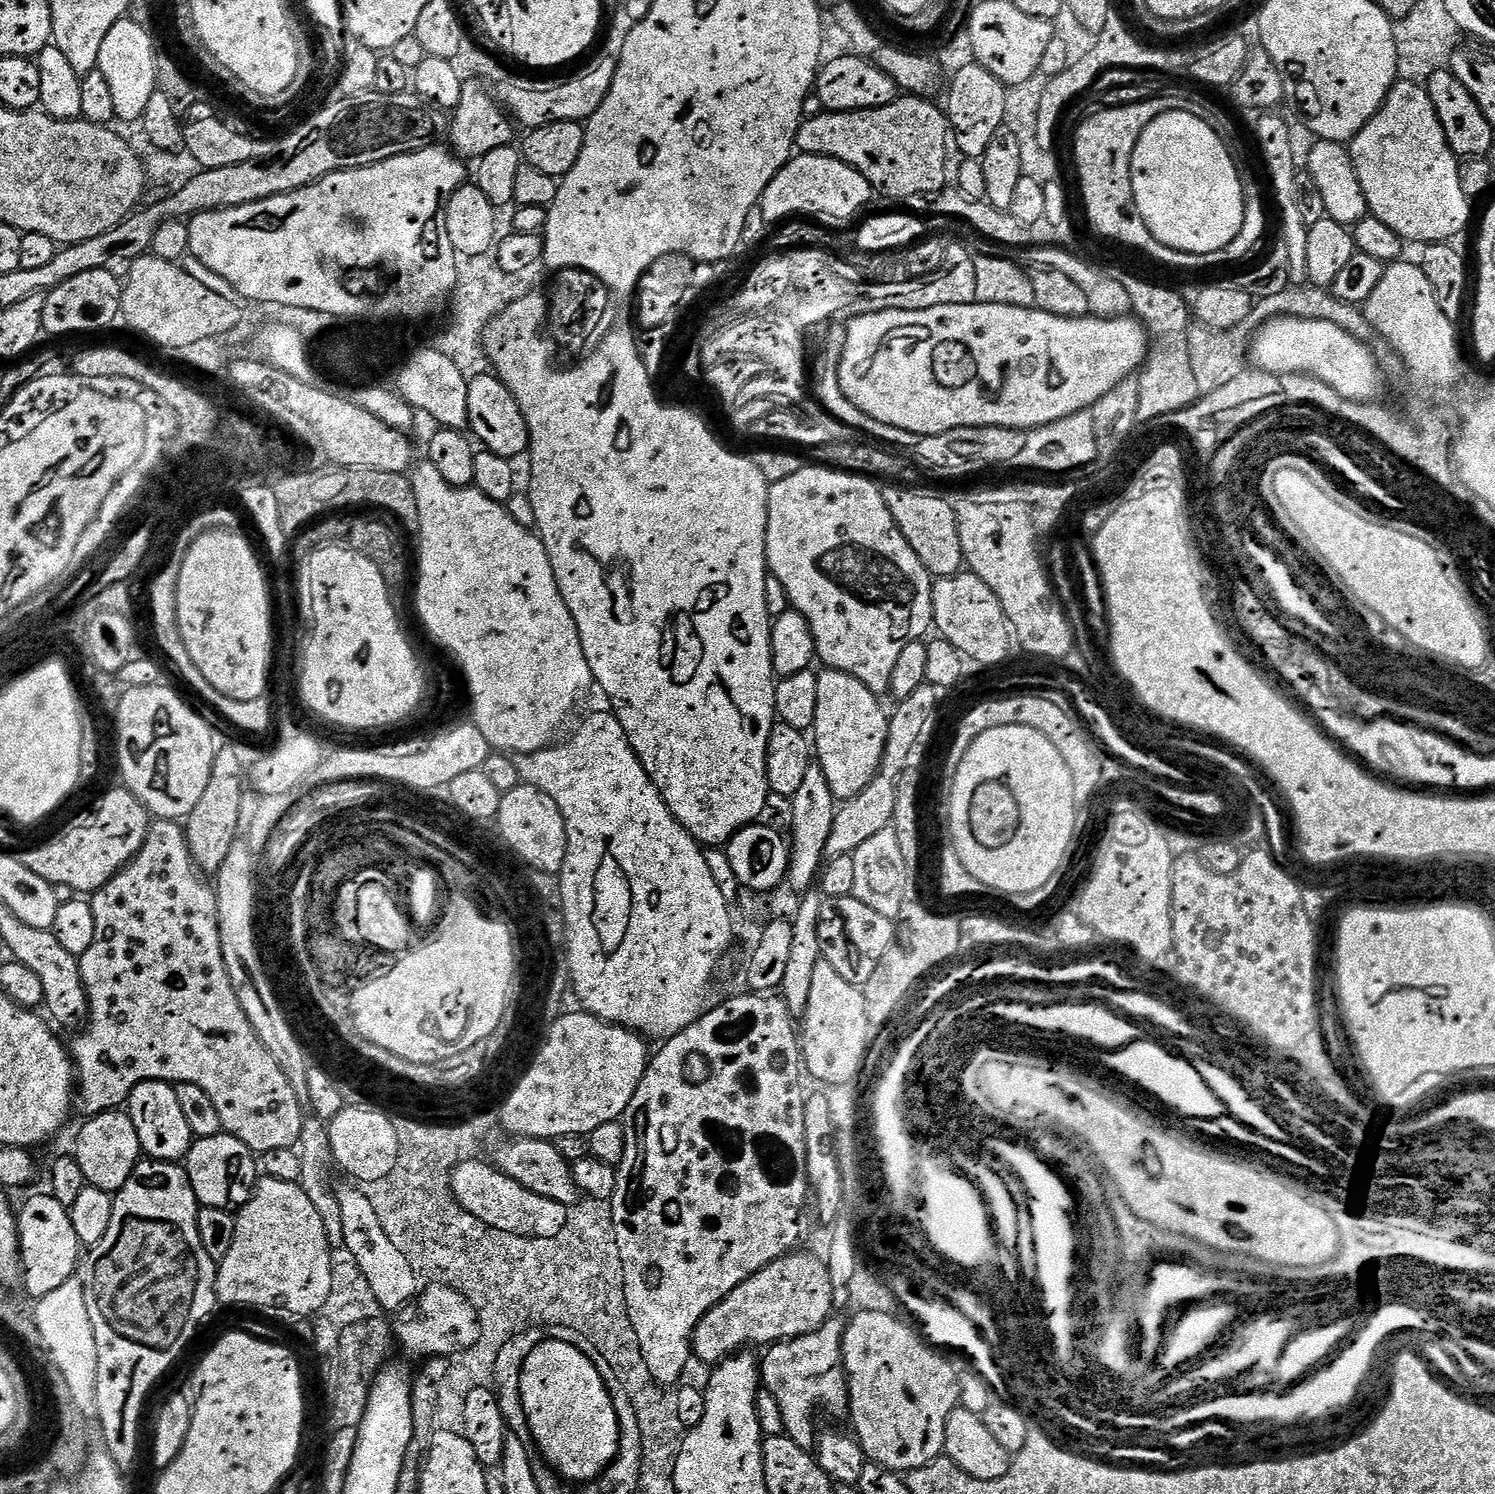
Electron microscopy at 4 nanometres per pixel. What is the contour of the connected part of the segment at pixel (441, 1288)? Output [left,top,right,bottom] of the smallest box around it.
[394,1282,480,1357]

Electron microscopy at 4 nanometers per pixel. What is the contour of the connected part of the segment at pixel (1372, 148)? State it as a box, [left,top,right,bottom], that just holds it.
[1350,79,1473,246]

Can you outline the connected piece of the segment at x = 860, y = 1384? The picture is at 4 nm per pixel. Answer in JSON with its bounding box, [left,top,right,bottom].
[844,1311,960,1474]

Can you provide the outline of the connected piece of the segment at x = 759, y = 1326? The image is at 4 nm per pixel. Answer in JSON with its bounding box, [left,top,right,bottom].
[692,1250,833,1366]

